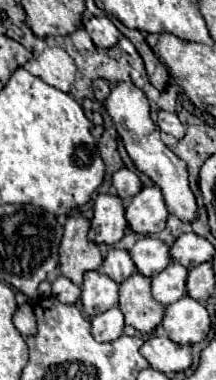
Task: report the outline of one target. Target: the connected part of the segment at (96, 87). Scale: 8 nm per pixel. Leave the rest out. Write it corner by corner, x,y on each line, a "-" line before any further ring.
105,78
93,80
93,94
95,94
95,98
97,98
99,102
103,102
103,100
109,96
109,92
111,92
109,80
105,80

